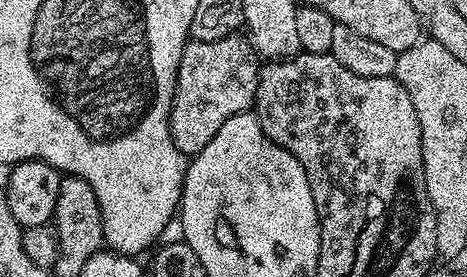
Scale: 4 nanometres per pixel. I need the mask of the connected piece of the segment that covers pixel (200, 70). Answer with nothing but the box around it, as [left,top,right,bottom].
[171,34,260,158]

